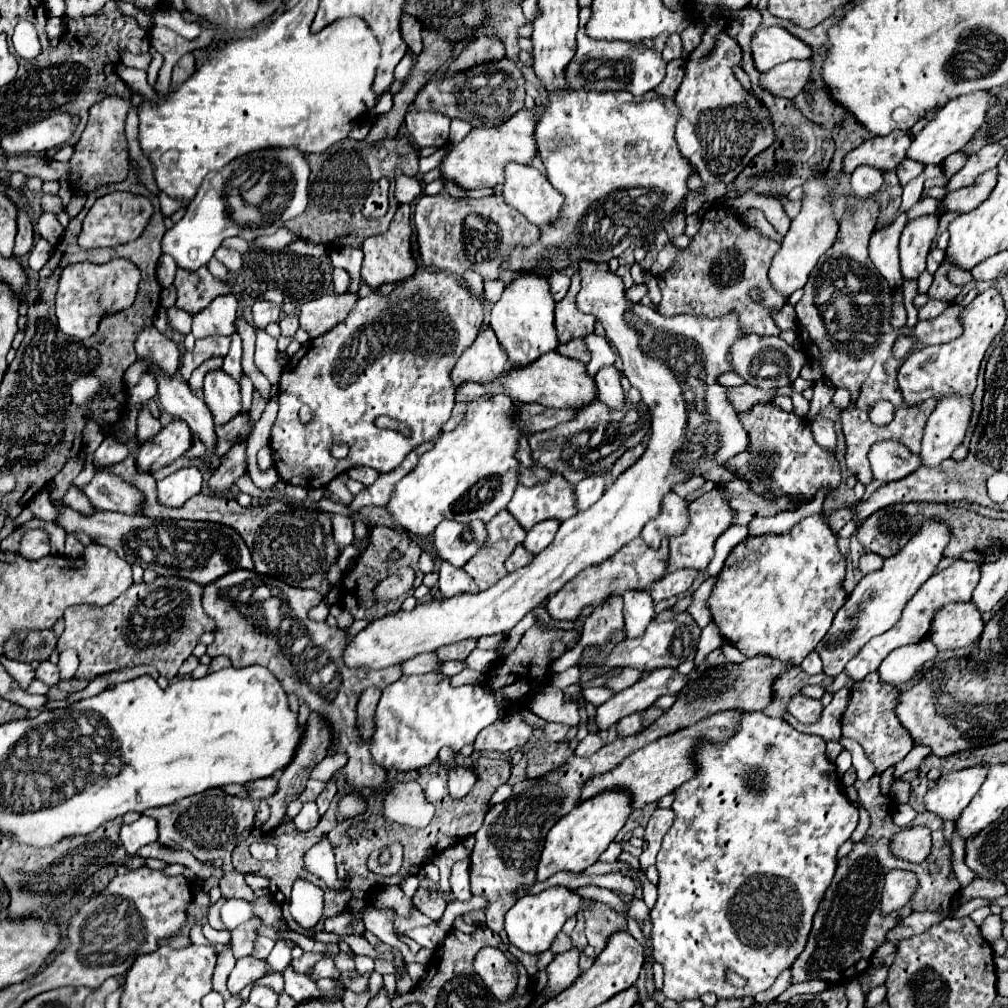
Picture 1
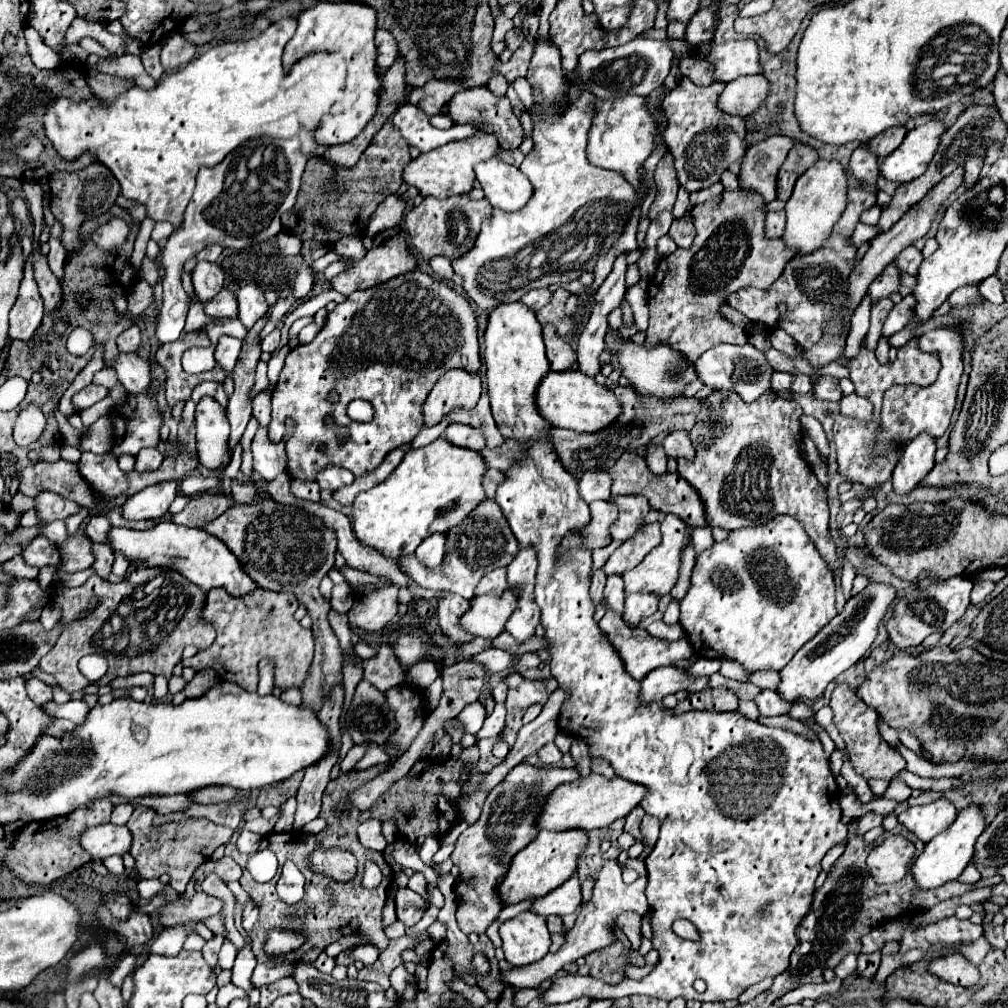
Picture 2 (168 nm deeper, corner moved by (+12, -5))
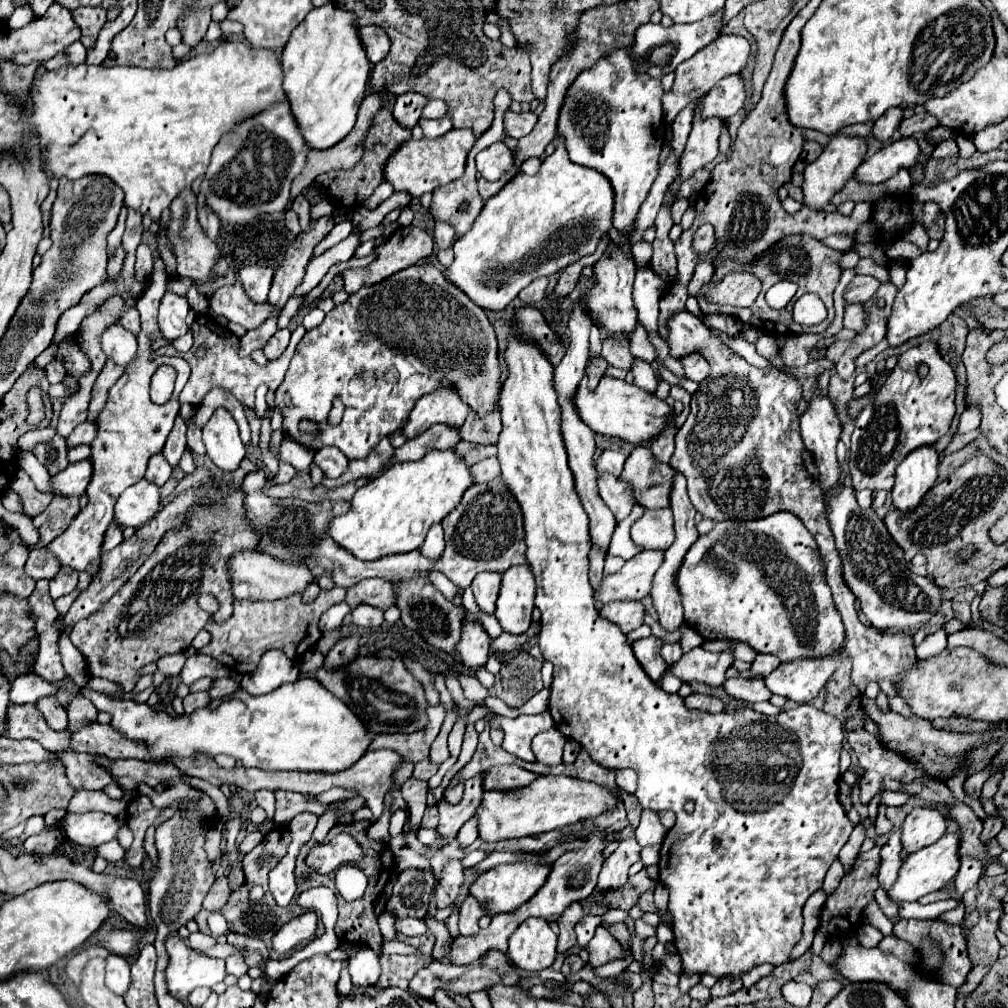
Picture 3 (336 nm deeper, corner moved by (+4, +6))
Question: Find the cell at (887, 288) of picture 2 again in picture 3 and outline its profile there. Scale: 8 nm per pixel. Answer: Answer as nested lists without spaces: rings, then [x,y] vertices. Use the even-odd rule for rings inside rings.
[[[855,276],[845,290],[845,304],[871,300],[877,294],[879,286],[881,286],[881,282],[873,276]]]

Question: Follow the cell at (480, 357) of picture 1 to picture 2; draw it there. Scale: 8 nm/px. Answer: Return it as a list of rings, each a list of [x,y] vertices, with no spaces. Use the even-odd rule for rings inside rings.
[[[463,369],[447,371],[423,405],[423,427],[441,423],[453,409],[473,409],[481,395],[481,377]]]

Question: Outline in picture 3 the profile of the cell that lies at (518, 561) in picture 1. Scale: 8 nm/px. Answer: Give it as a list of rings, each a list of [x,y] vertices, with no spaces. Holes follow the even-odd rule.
[[[481,572],[475,576],[471,588],[475,594],[475,600],[483,612],[495,612],[495,602],[501,588],[501,572]]]

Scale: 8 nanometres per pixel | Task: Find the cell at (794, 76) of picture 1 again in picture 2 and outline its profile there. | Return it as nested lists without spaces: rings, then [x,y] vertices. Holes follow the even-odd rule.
[[[763,75],[737,77],[725,85],[723,93],[717,99],[717,107],[727,115],[747,117],[765,101],[767,93],[769,81]]]

